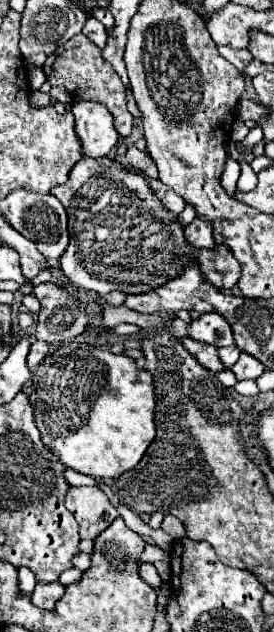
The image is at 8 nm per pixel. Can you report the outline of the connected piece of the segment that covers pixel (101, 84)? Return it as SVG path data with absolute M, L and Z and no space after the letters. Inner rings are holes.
M76 34L74 38L70 38L64 46L56 48L56 52L52 52L44 64L44 74L52 86L50 96L62 104L74 104L78 100L94 100L104 104L116 122L116 130L122 138L126 138L132 130L132 114L126 110L126 96L124 96L124 84L120 80L120 76L110 68L110 64L102 58L100 48L86 38L84 34ZM82 90L92 90L92 92L82 92Z

